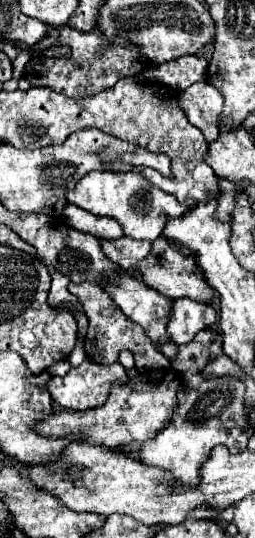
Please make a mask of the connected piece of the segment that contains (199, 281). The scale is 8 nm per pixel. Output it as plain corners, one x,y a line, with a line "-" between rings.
157,238
153,242
153,254
149,254
149,258
145,258
145,262
141,262
141,266
137,266
137,274
143,278
143,282
147,286
151,286
153,290
157,290
159,294
177,300
177,298
191,298
191,300
199,300
199,302
209,302
213,298
213,290
207,286
205,278
201,278
199,274
193,274
195,270
195,260
193,254
189,254
191,258
185,258
183,254
179,254
169,242
165,242
165,238

